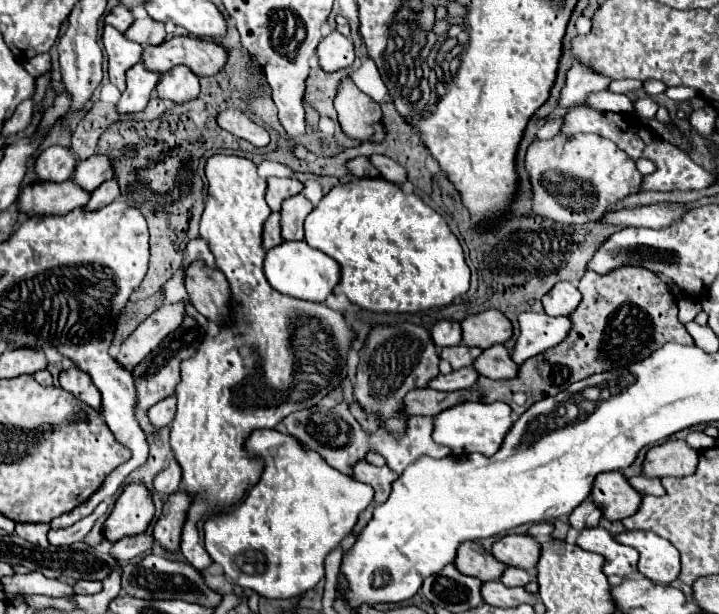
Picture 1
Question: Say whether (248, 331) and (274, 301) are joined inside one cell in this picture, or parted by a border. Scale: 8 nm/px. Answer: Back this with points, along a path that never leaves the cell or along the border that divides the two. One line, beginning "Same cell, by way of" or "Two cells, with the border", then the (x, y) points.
Same cell, by way of (265, 318)

